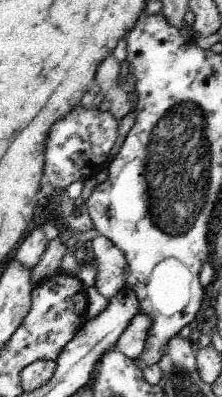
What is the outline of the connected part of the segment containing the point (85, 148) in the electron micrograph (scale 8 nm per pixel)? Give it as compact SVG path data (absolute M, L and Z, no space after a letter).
M85 96L62 119L58 119L44 143L44 167L42 171L43 182L48 182L54 188L64 189L74 182L84 182L90 177L96 177L100 171L108 170L112 159L110 151L118 137L118 124L120 121L110 113L101 111L98 105L92 105L88 96Z

